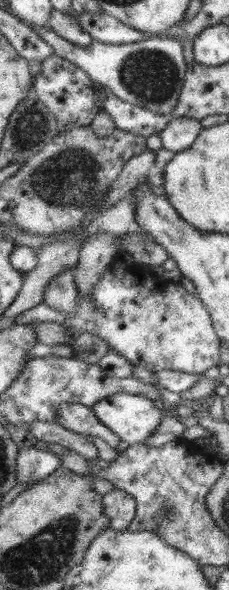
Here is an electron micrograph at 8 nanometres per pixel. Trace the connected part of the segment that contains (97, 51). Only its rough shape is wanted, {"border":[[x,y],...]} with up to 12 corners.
{"border":[[33,27],[54,53],[123,101],[171,115],[188,70],[182,41],[95,40]]}

